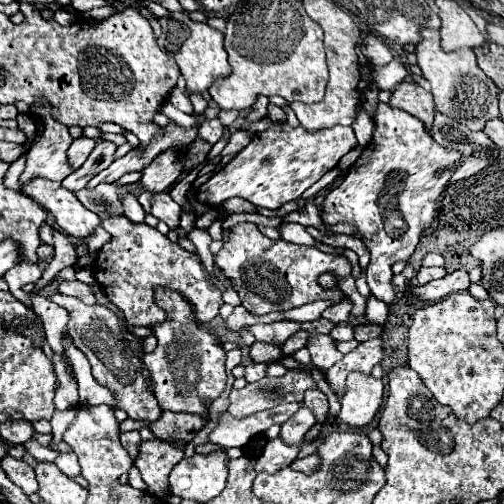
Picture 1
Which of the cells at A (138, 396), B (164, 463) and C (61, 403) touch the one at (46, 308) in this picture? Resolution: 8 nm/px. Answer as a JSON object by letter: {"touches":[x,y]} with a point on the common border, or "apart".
{"A":{"touches":[61,307]},"B":"apart","C":{"touches":[60,355]}}

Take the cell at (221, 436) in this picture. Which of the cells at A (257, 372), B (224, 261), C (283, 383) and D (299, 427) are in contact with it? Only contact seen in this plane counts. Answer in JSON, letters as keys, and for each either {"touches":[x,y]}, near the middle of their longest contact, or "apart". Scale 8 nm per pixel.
{"A":"apart","B":"apart","C":{"touches":[261,410]},"D":{"touches":[291,415]}}

